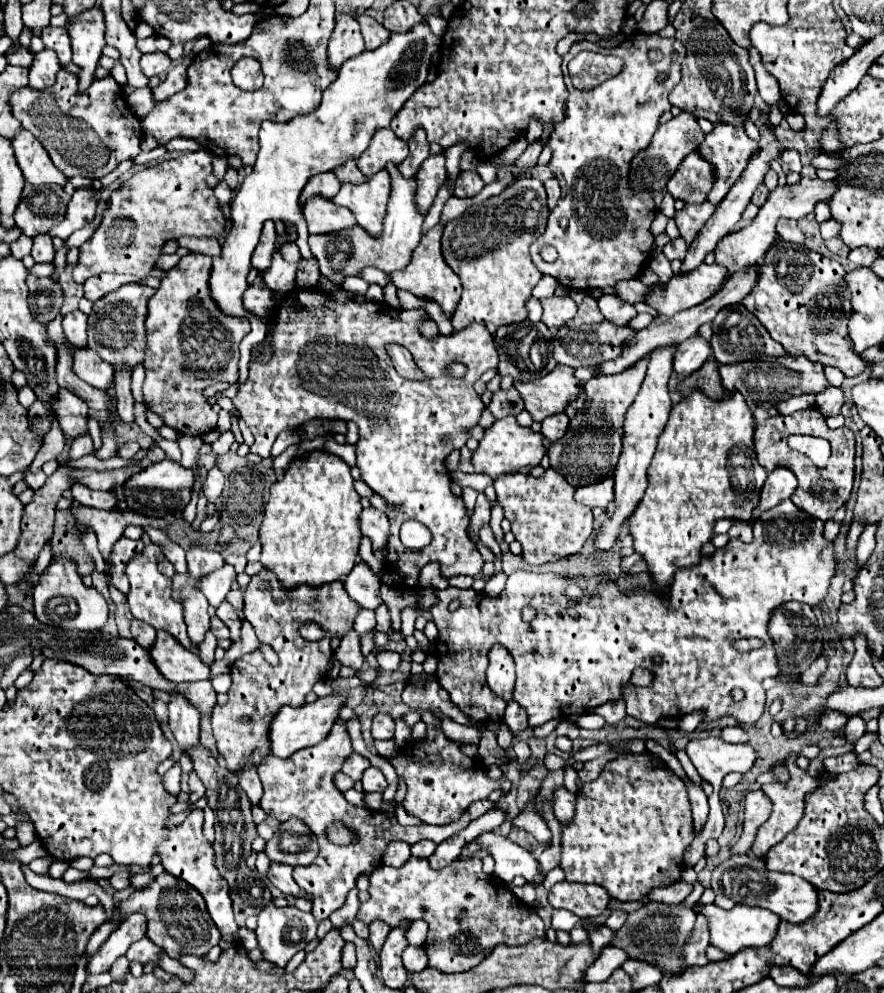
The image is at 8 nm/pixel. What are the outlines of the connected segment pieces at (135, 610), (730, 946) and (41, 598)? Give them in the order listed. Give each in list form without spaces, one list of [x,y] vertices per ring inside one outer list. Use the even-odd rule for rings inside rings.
[[[150,543],[150,545],[144,545],[142,553],[138,553],[136,557],[132,557],[126,563],[126,575],[130,579],[130,593],[126,595],[126,599],[128,599],[130,611],[136,619],[142,619],[142,621],[150,623],[154,629],[168,631],[190,653],[200,655],[200,649],[190,641],[190,637],[186,633],[184,607],[182,607],[180,601],[172,599],[172,579],[158,571],[158,555],[162,555],[162,545]]]
[[[714,903],[705,905],[702,913],[708,919],[708,927],[710,927],[710,945],[714,945],[716,949],[724,951],[726,955],[734,955],[736,951],[744,949],[744,947],[762,947],[768,945],[778,929],[780,917],[772,915],[772,911],[762,909],[762,907],[744,907],[744,905],[736,905],[730,911],[720,909]]]
[[[56,559],[48,571],[44,571],[34,587],[34,613],[40,623],[62,627],[62,629],[78,629],[78,631],[100,631],[100,623],[108,619],[108,603],[94,589],[86,587],[80,575],[74,569],[74,563],[68,559]],[[74,617],[74,619],[60,619]]]

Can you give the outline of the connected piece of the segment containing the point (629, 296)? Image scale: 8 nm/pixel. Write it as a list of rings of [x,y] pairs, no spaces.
[[[636,277],[636,279],[628,279],[628,281],[620,281],[614,285],[614,291],[620,299],[628,301],[628,303],[636,303],[642,301],[642,295],[646,293],[646,285]]]

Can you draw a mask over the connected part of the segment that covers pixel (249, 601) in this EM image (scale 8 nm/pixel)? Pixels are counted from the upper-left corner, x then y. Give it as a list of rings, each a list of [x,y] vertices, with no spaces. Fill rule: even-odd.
[[[262,567],[258,575],[254,575],[244,591],[244,617],[252,623],[256,637],[260,643],[268,643],[280,657],[280,665],[272,669],[260,653],[260,649],[242,655],[230,669],[232,687],[228,689],[228,703],[224,707],[214,707],[212,711],[212,731],[218,743],[218,753],[226,757],[228,769],[238,771],[244,763],[258,765],[264,755],[270,751],[268,747],[268,719],[272,719],[276,707],[280,703],[300,707],[304,705],[306,695],[312,691],[312,685],[326,677],[328,663],[332,659],[330,637],[326,635],[320,641],[308,641],[300,635],[300,627],[306,623],[318,623],[322,631],[330,633],[348,633],[352,631],[354,619],[360,611],[360,605],[350,599],[344,591],[342,581],[332,581],[324,587],[312,585],[296,585],[286,589],[278,577]],[[268,579],[272,583],[272,593],[260,593],[258,583]]]

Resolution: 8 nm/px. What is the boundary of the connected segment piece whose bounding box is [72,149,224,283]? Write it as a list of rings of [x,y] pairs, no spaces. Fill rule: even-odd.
[[[206,149],[184,153],[178,159],[170,159],[154,167],[140,169],[128,181],[124,181],[116,191],[112,191],[110,201],[106,201],[106,209],[98,229],[94,231],[90,241],[86,241],[80,247],[80,259],[72,273],[74,281],[84,283],[88,277],[94,277],[98,273],[130,273],[130,275],[146,277],[152,271],[160,255],[160,247],[166,241],[178,239],[180,235],[220,237],[224,231],[224,213],[212,189],[206,185],[206,177],[212,173],[212,157],[214,155]]]

